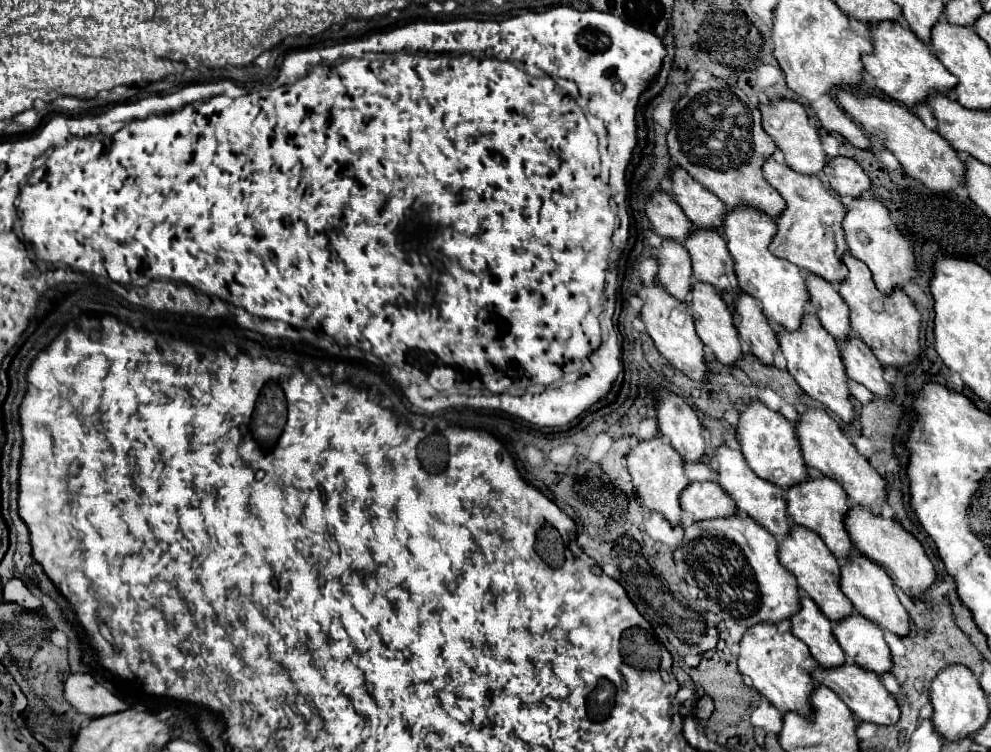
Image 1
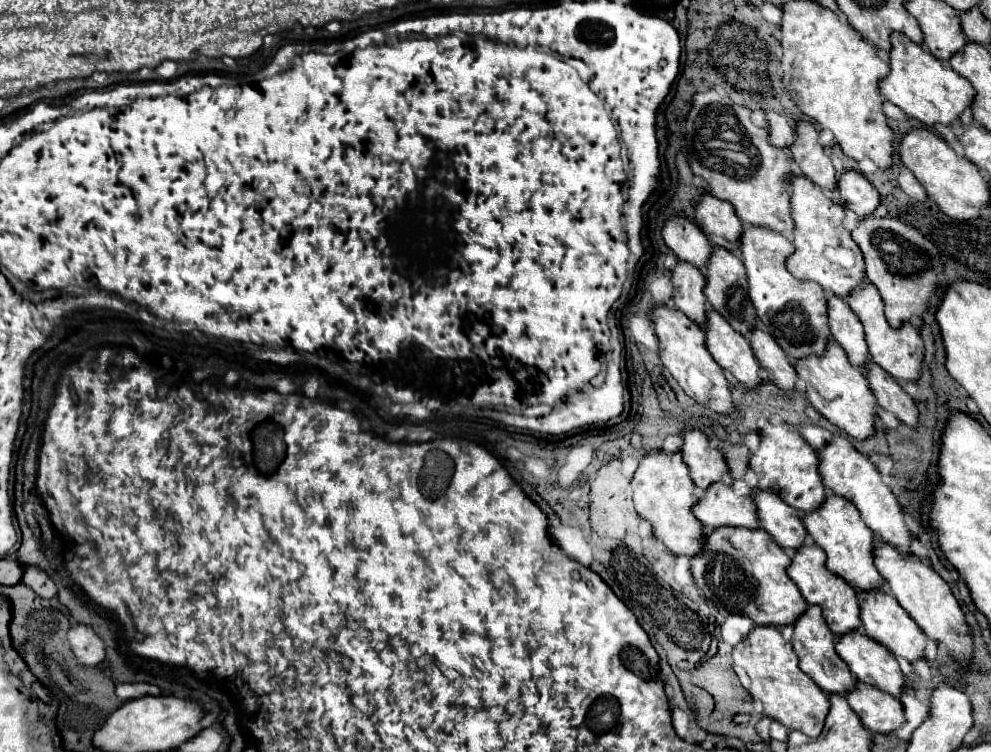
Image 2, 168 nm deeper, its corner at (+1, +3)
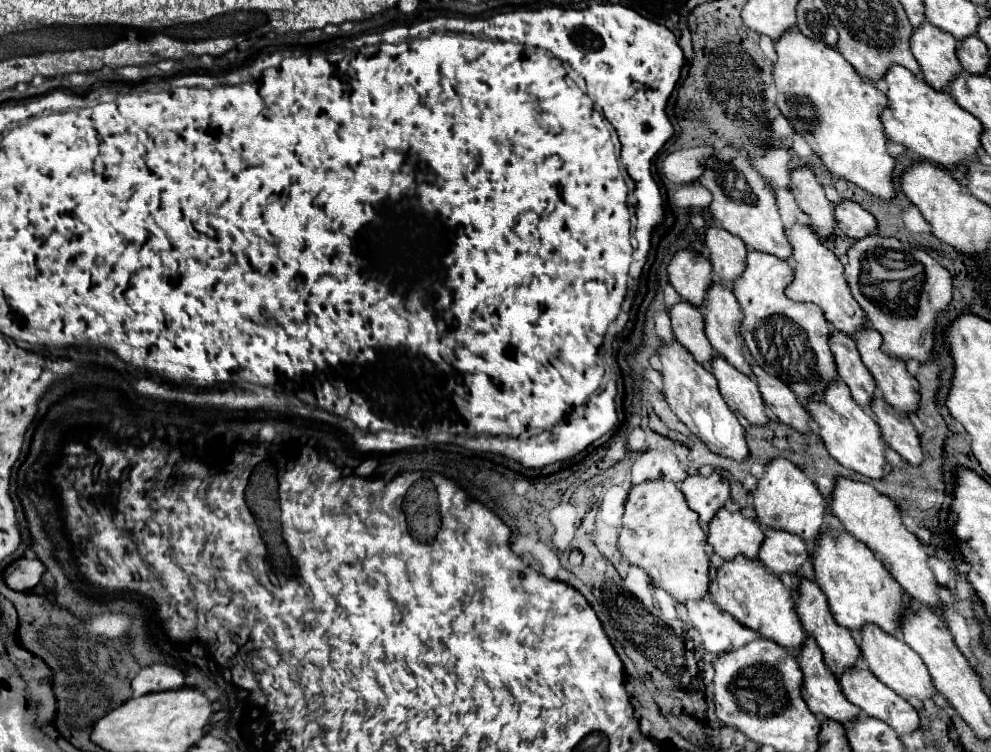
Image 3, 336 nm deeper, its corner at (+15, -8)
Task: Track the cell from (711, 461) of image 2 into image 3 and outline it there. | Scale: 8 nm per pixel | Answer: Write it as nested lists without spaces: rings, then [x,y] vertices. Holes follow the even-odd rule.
[[[712,472],[706,478],[700,474],[688,476],[682,482],[682,492],[688,506],[700,516],[700,526],[704,530],[708,530],[708,524],[712,522],[716,512],[730,500],[730,484],[718,472]]]

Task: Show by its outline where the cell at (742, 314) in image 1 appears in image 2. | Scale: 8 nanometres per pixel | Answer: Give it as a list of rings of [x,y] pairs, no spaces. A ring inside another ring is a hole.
[[[754,327],[752,331],[754,333],[750,333],[750,345],[762,369],[762,377],[786,391],[796,389],[796,369],[788,361],[786,353],[778,347],[776,339],[762,331],[760,327]]]

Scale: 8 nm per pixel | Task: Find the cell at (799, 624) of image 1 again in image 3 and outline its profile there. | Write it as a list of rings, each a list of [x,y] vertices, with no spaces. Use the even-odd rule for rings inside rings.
[[[806,638],[804,646],[800,648],[798,652],[798,664],[804,672],[804,684],[802,684],[802,694],[804,694],[804,700],[808,704],[808,708],[812,710],[812,714],[820,720],[836,720],[840,724],[844,722],[852,722],[860,716],[860,708],[854,706],[852,702],[848,702],[842,694],[842,688],[838,684],[838,678],[828,670],[828,666],[824,664],[822,660],[822,654],[820,654],[820,648],[816,646],[816,642],[812,642],[812,638]]]

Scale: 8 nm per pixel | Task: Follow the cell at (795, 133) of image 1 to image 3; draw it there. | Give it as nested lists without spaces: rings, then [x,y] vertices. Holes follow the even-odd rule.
[[[796,168],[790,174],[790,190],[798,206],[810,216],[812,230],[822,240],[832,240],[836,236],[836,216],[834,204],[826,200],[822,184],[816,180],[810,168]]]

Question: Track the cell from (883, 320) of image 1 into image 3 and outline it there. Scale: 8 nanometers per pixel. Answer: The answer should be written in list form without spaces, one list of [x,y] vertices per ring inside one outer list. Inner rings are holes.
[[[874,328],[862,330],[860,334],[856,334],[854,340],[858,344],[858,350],[860,350],[862,360],[866,362],[866,368],[872,372],[872,376],[876,380],[876,386],[880,388],[880,394],[882,394],[884,402],[888,402],[896,412],[904,412],[904,414],[916,412],[918,410],[918,404],[920,404],[918,380],[914,376],[910,376],[910,372],[906,370],[906,364],[904,362],[896,362],[894,358],[888,358],[888,354],[884,354],[880,350],[882,338],[880,338],[880,334]]]

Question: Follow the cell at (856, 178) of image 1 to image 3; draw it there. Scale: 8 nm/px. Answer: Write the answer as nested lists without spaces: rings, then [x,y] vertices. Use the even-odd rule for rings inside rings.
[[[850,200],[836,206],[836,222],[840,232],[854,240],[878,232],[876,218],[868,210],[864,210],[858,202],[850,202]]]

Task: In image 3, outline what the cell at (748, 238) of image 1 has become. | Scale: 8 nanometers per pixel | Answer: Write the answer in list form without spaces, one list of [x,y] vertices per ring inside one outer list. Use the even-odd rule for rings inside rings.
[[[748,252],[746,270],[734,280],[734,294],[742,308],[742,336],[752,352],[754,364],[780,378],[802,402],[822,394],[826,386],[838,380],[834,354],[828,346],[832,334],[824,312],[812,304],[792,302],[784,292],[792,284],[792,266],[764,252]]]

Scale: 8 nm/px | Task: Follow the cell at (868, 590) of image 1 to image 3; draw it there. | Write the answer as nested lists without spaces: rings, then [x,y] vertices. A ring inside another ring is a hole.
[[[864,626],[860,650],[870,672],[876,674],[884,684],[888,684],[898,696],[906,700],[916,698],[920,704],[926,704],[928,700],[934,700],[938,696],[922,658],[912,648],[908,648],[908,644],[904,644],[900,638],[892,638],[890,634],[876,630],[876,626]]]

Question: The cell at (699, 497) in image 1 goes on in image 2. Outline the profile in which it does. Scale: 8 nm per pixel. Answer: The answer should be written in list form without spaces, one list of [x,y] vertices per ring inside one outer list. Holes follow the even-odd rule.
[[[720,481],[712,483],[692,509],[706,531],[714,527],[758,527],[752,499],[736,495],[732,487]]]

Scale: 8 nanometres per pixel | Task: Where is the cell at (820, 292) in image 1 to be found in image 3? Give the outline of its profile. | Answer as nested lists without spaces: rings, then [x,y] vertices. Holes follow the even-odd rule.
[[[834,332],[830,346],[836,354],[836,366],[840,370],[840,378],[848,384],[852,398],[856,400],[858,406],[868,408],[870,402],[874,400],[876,384],[874,384],[872,374],[866,370],[864,362],[860,360],[856,342],[848,338],[846,334]]]

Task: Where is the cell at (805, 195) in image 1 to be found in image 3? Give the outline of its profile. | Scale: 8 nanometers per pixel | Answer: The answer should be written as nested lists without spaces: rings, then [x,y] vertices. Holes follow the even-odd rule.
[[[796,222],[794,228],[786,230],[786,236],[794,248],[794,254],[792,254],[794,282],[788,288],[788,298],[792,298],[794,302],[812,302],[820,306],[828,322],[834,326],[834,330],[846,336],[854,336],[856,332],[864,330],[868,326],[868,316],[864,314],[864,310],[860,310],[858,302],[852,298],[840,260],[824,246],[822,240],[816,238],[816,234],[806,224]]]

